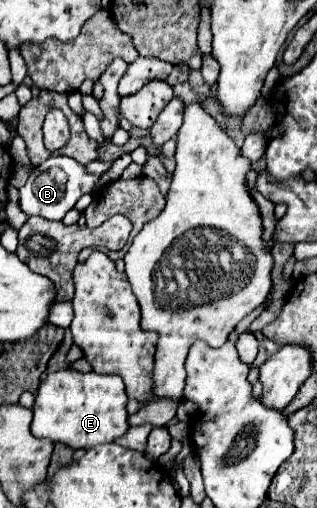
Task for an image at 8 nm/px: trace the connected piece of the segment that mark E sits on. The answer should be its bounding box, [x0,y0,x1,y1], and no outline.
[31,370,127,448]

